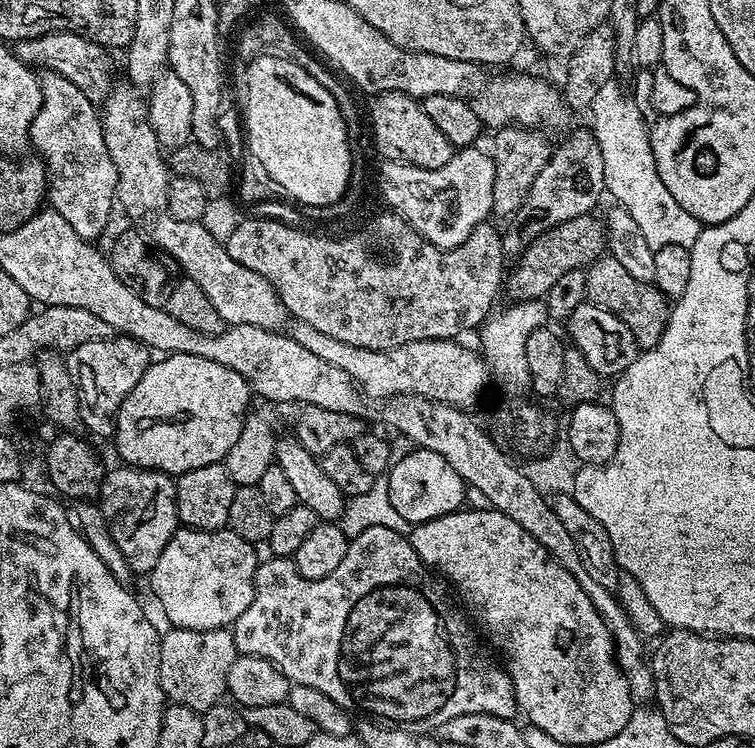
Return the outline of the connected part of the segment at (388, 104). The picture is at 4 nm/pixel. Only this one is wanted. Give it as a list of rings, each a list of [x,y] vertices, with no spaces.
[[[377,92],[371,100],[372,140],[384,160],[402,162],[426,170],[438,170],[438,166],[446,166],[446,162],[450,162],[454,151],[452,143],[446,134],[442,134],[442,130],[438,130],[438,126],[434,126],[417,97],[401,92]]]

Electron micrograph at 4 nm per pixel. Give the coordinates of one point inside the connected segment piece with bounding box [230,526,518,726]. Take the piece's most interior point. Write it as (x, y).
(379, 635)

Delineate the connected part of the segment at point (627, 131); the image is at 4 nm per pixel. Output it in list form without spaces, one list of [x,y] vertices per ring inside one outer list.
[[[615,79],[606,82],[598,94],[594,94],[592,107],[590,109],[592,121],[590,127],[592,134],[598,138],[598,150],[602,150],[602,166],[604,167],[604,186],[607,195],[613,196],[615,203],[624,208],[638,222],[638,230],[642,230],[642,238],[652,249],[662,246],[686,246],[692,248],[701,230],[699,220],[693,218],[678,202],[674,202],[674,194],[666,190],[666,185],[662,183],[662,178],[658,178],[658,170],[654,162],[654,150],[650,146],[650,134],[648,133],[650,124],[645,113],[641,112],[636,104],[635,95],[630,94]]]

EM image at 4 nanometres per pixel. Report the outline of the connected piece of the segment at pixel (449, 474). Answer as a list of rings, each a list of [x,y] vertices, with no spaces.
[[[413,447],[404,457],[397,459],[386,475],[389,480],[390,501],[398,513],[402,514],[412,526],[442,518],[446,514],[457,511],[464,500],[466,485],[458,470],[442,454],[434,450]]]

